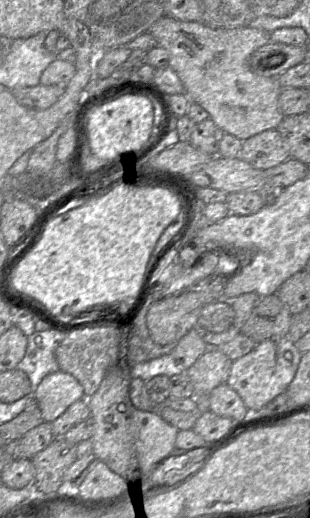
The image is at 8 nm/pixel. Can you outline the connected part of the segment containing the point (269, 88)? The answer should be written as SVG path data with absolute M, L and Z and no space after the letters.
M164 16L159 19L148 31L156 39L158 46L164 48L169 55L169 67L177 74L181 80L185 94L191 102L199 104L207 113L212 121L225 133L230 134L242 142L267 130L276 130L282 122L284 116L279 110L279 96L282 88L277 78L268 78L255 74L248 66L248 59L250 55L259 47L270 42L270 33L253 27L240 27L233 29L213 29L206 26L202 21L184 22L175 18Z

